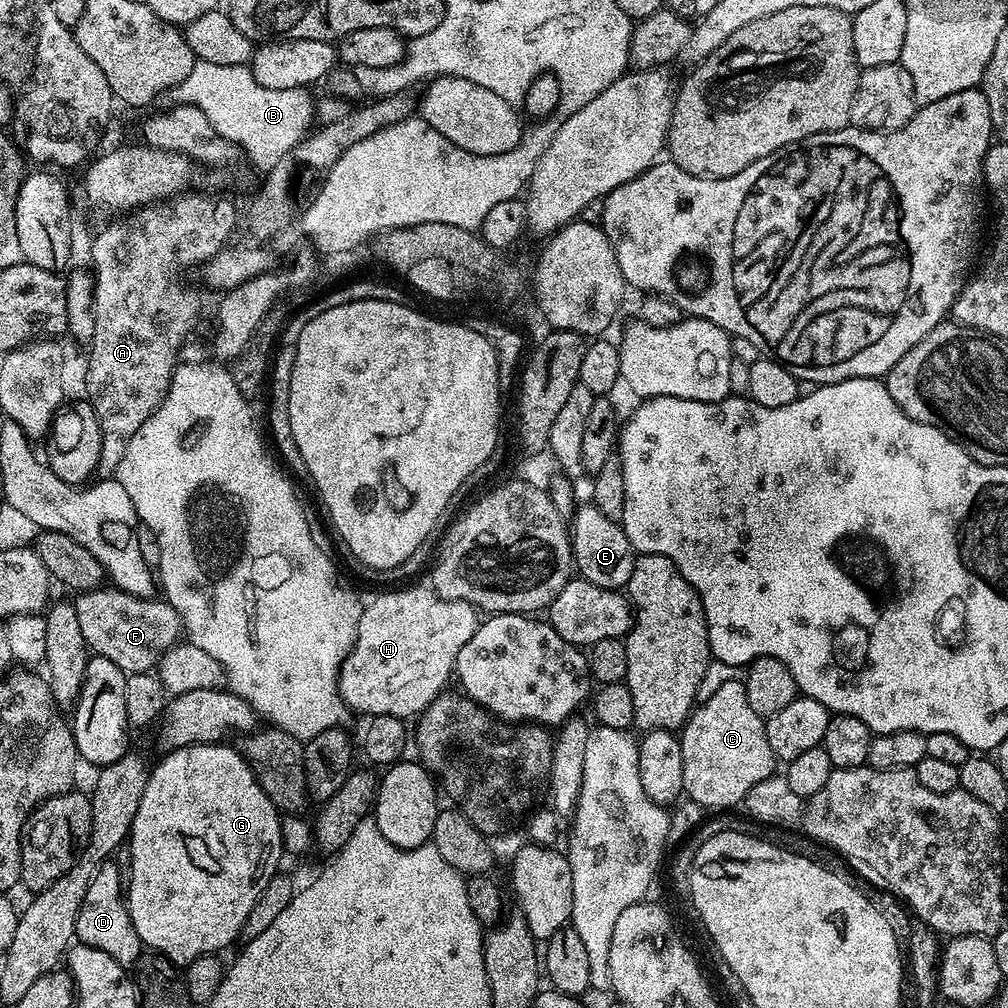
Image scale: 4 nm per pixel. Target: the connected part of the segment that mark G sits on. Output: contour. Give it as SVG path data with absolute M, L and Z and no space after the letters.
M221 742L218 744L195 744L194 746L186 746L185 748L175 748L174 751L161 755L161 760L154 764L154 767L148 773L148 781L146 782L146 790L142 790L142 802L138 802L138 814L134 814L134 822L132 823L132 831L130 833L130 845L132 848L132 877L130 878L130 888L126 892L126 903L128 905L128 913L134 922L134 930L138 930L138 938L141 945L147 946L151 951L160 953L161 956L171 960L177 966L187 966L190 962L194 962L194 958L199 956L210 956L213 954L223 953L223 948L227 944L237 943L242 926L246 922L250 910L254 910L254 902L258 902L258 898L262 894L262 890L266 890L266 882L270 882L272 876L277 875L280 864L280 856L285 855L284 843L282 842L282 830L280 822L282 819L281 813L270 802L270 798L266 798L266 794L262 790L260 783L256 781L256 776L252 772L252 768L244 757L240 755L235 747L227 748L227 743Z

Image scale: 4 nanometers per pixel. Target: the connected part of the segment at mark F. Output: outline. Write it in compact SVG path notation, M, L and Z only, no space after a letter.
M101 586L93 592L81 592L75 597L78 622L82 625L82 638L86 638L89 649L102 658L110 658L125 674L152 672L161 658L182 640L182 621L174 606L163 598L135 596L115 586Z

